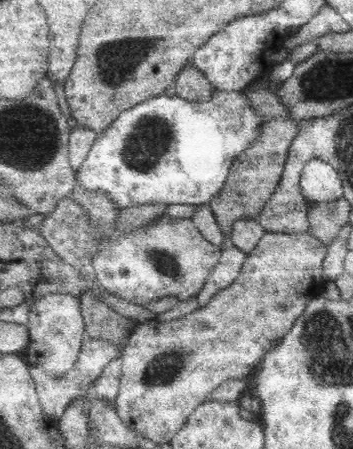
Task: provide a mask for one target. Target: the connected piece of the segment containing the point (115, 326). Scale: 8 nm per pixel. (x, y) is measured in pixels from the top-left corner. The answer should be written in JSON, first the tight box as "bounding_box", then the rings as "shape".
{"bounding_box":[80,288,135,348],"shape":[[[87,288],[80,295],[80,308],[84,317],[85,336],[104,339],[124,348],[132,334],[129,331],[135,322],[117,313],[109,304],[99,300],[93,290]]]}

